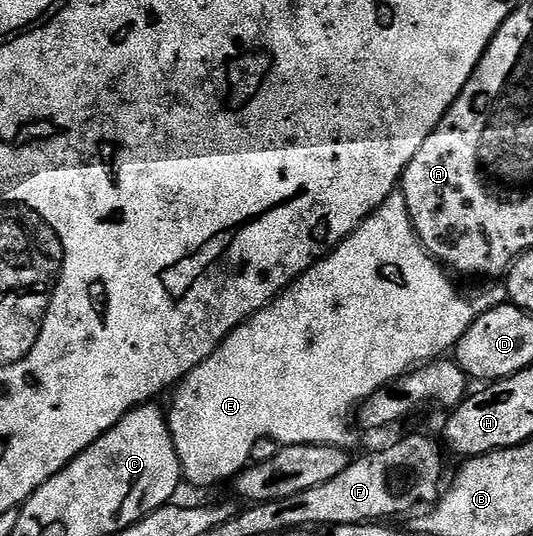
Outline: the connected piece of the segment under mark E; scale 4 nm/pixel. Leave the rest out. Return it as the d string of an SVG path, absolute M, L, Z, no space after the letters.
M397 190L378 206L370 216L356 227L356 231L351 232L337 248L332 249L323 260L319 260L313 268L308 269L303 276L299 276L294 283L289 284L272 303L267 304L255 316L247 319L230 333L227 338L220 343L219 348L201 362L194 371L179 385L180 393L176 396L176 401L172 404L172 409L167 409L168 429L174 438L176 453L180 459L180 471L183 479L188 480L198 487L204 488L207 484L220 484L223 480L231 481L233 477L239 475L252 459L251 450L259 439L270 438L278 445L291 444L320 444L323 447L336 447L345 450L351 449L351 444L355 442L356 436L351 432L354 420L348 415L355 413L359 405L371 398L379 388L384 388L388 384L393 384L399 376L404 376L411 372L413 368L427 364L433 360L441 359L445 354L451 353L456 344L470 330L472 323L484 312L496 308L499 304L508 300L508 290L503 283L492 282L485 292L480 292L476 296L476 304L471 304L468 300L460 297L458 289L452 285L453 277L449 275L443 264L436 260L420 245L420 239L416 236L416 231L412 225L410 214L406 210L406 198L403 191Z

